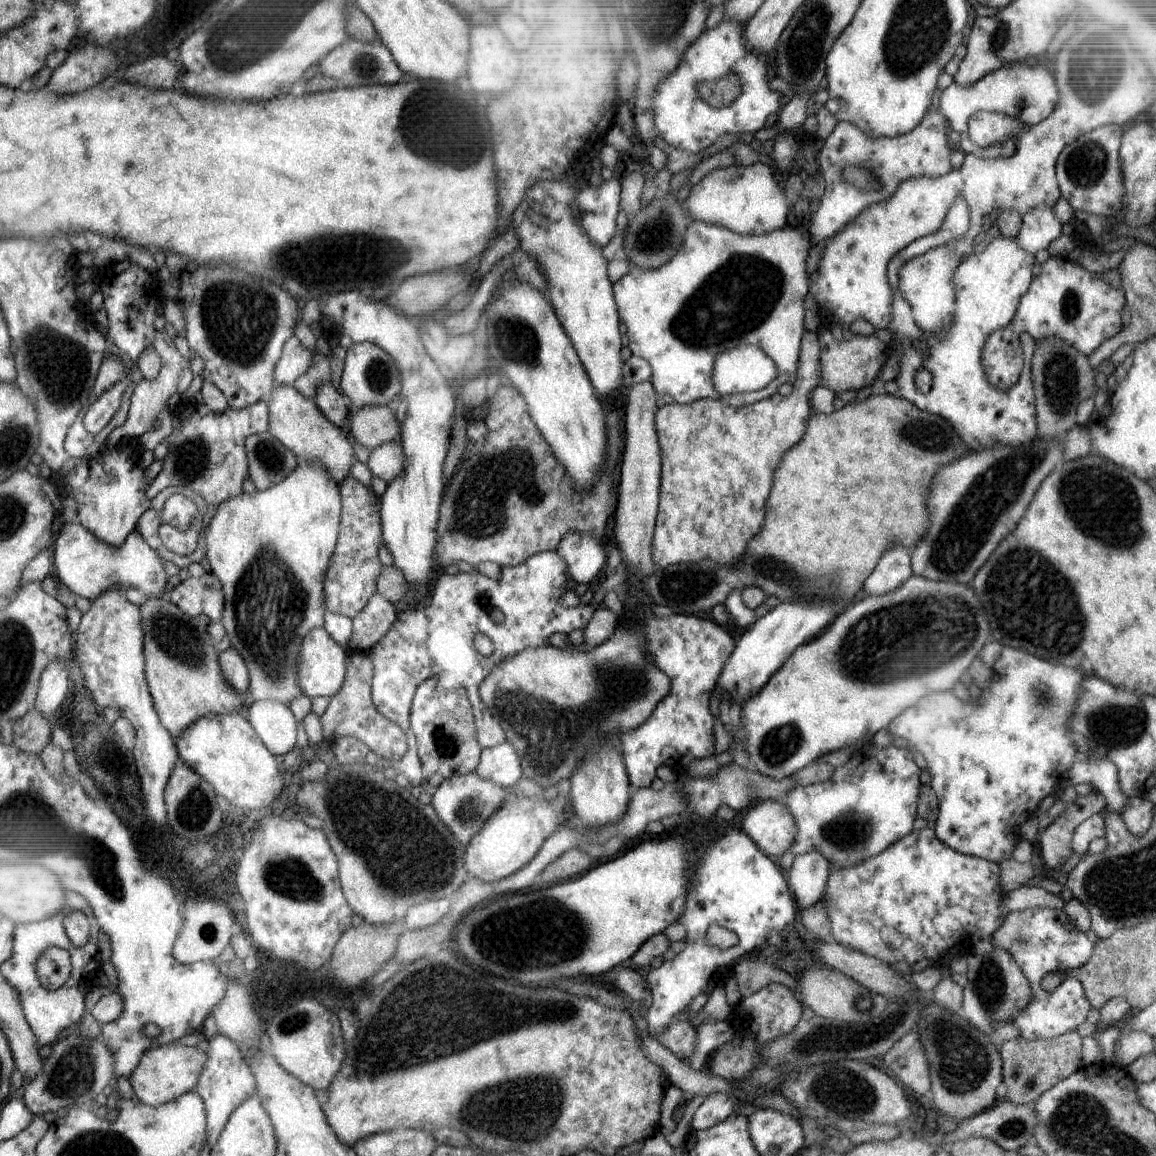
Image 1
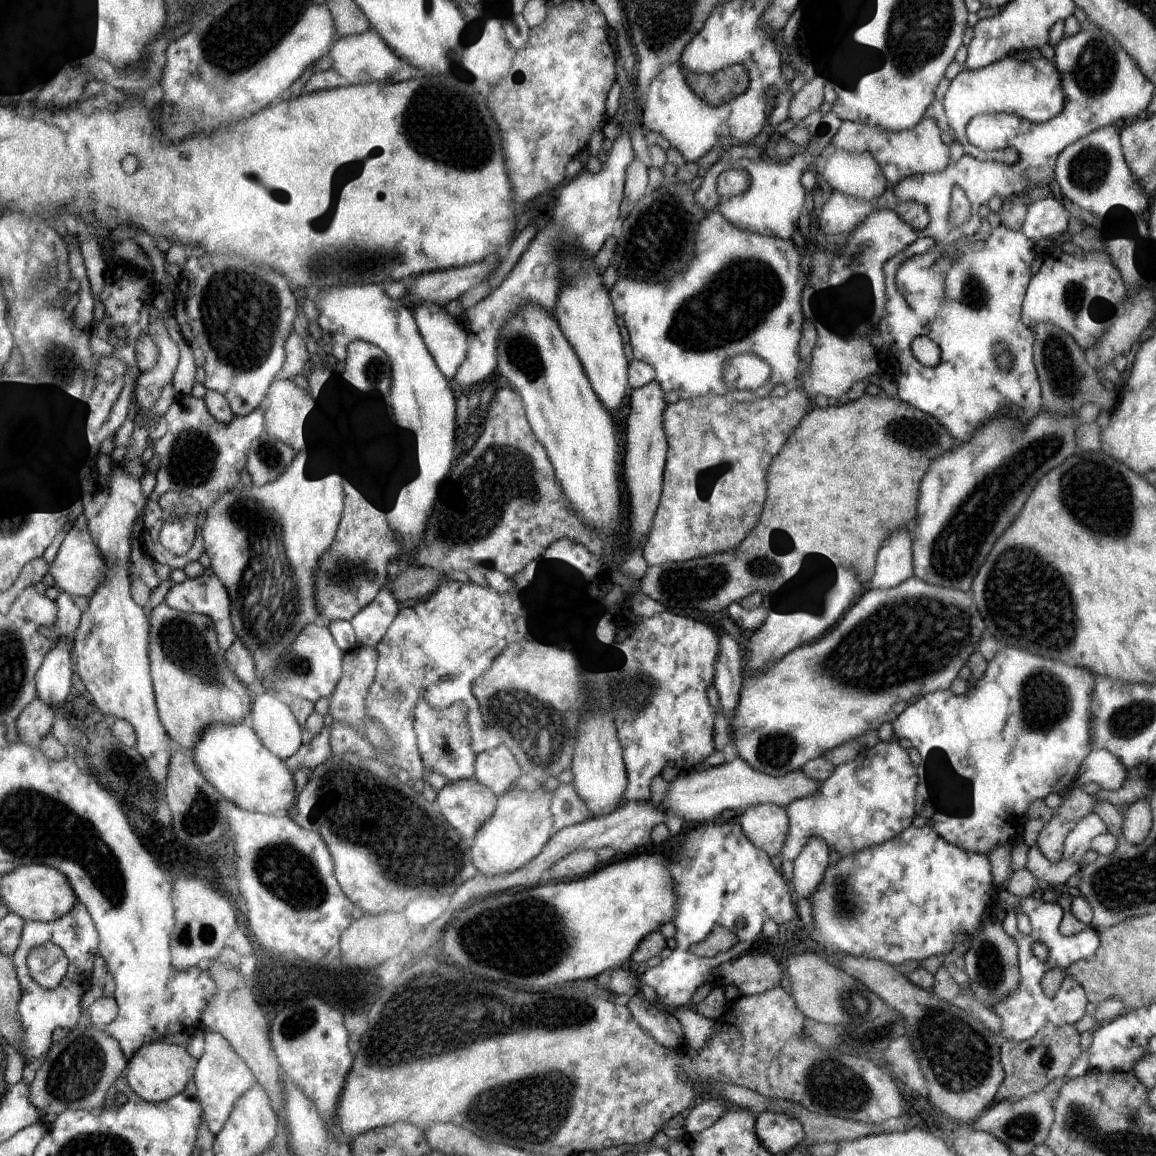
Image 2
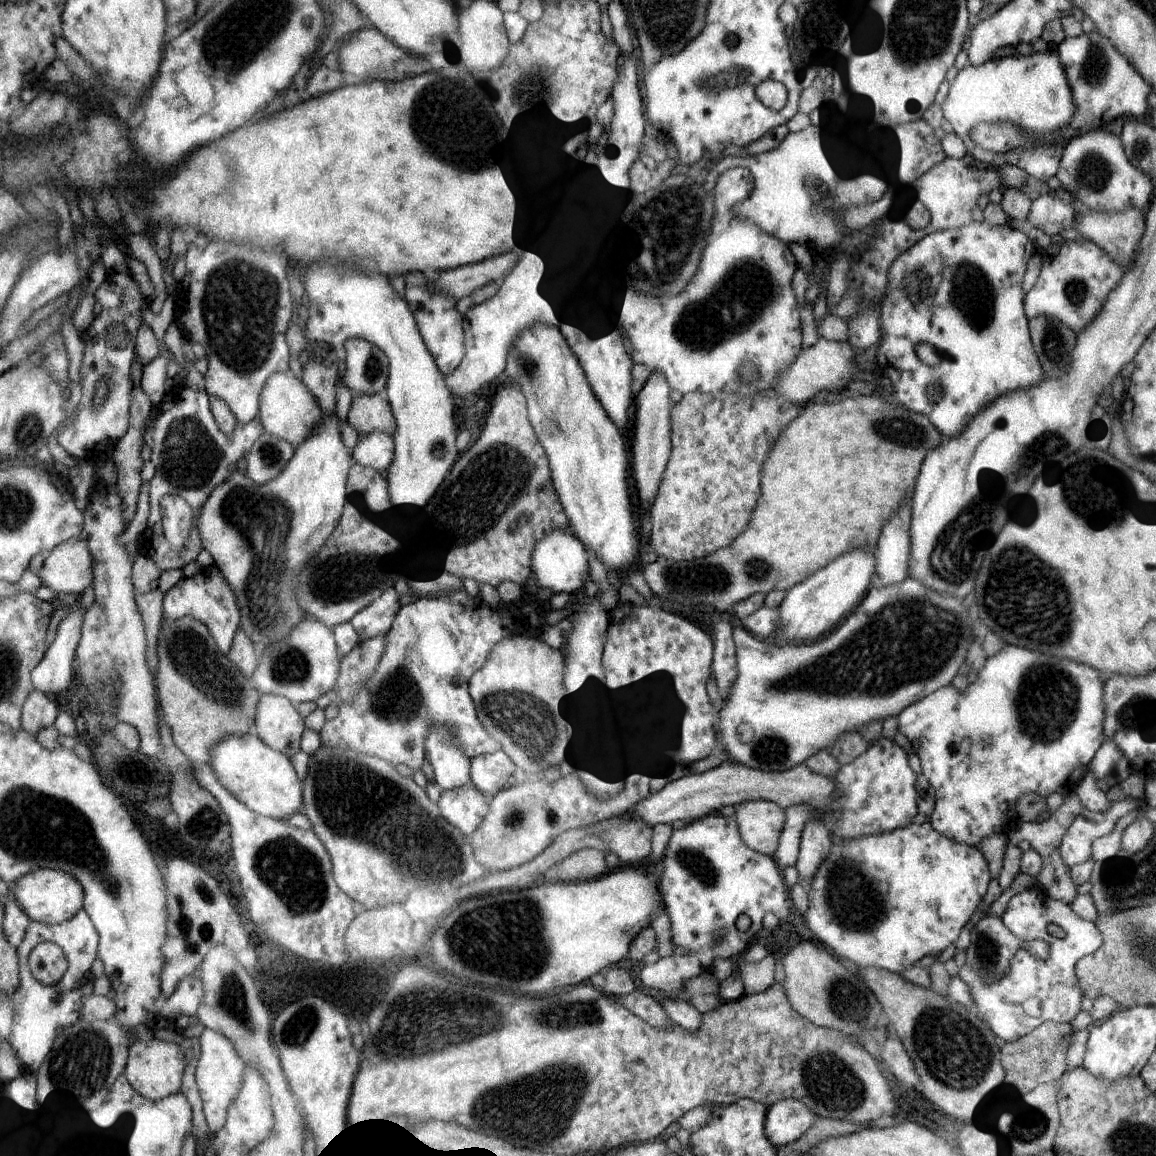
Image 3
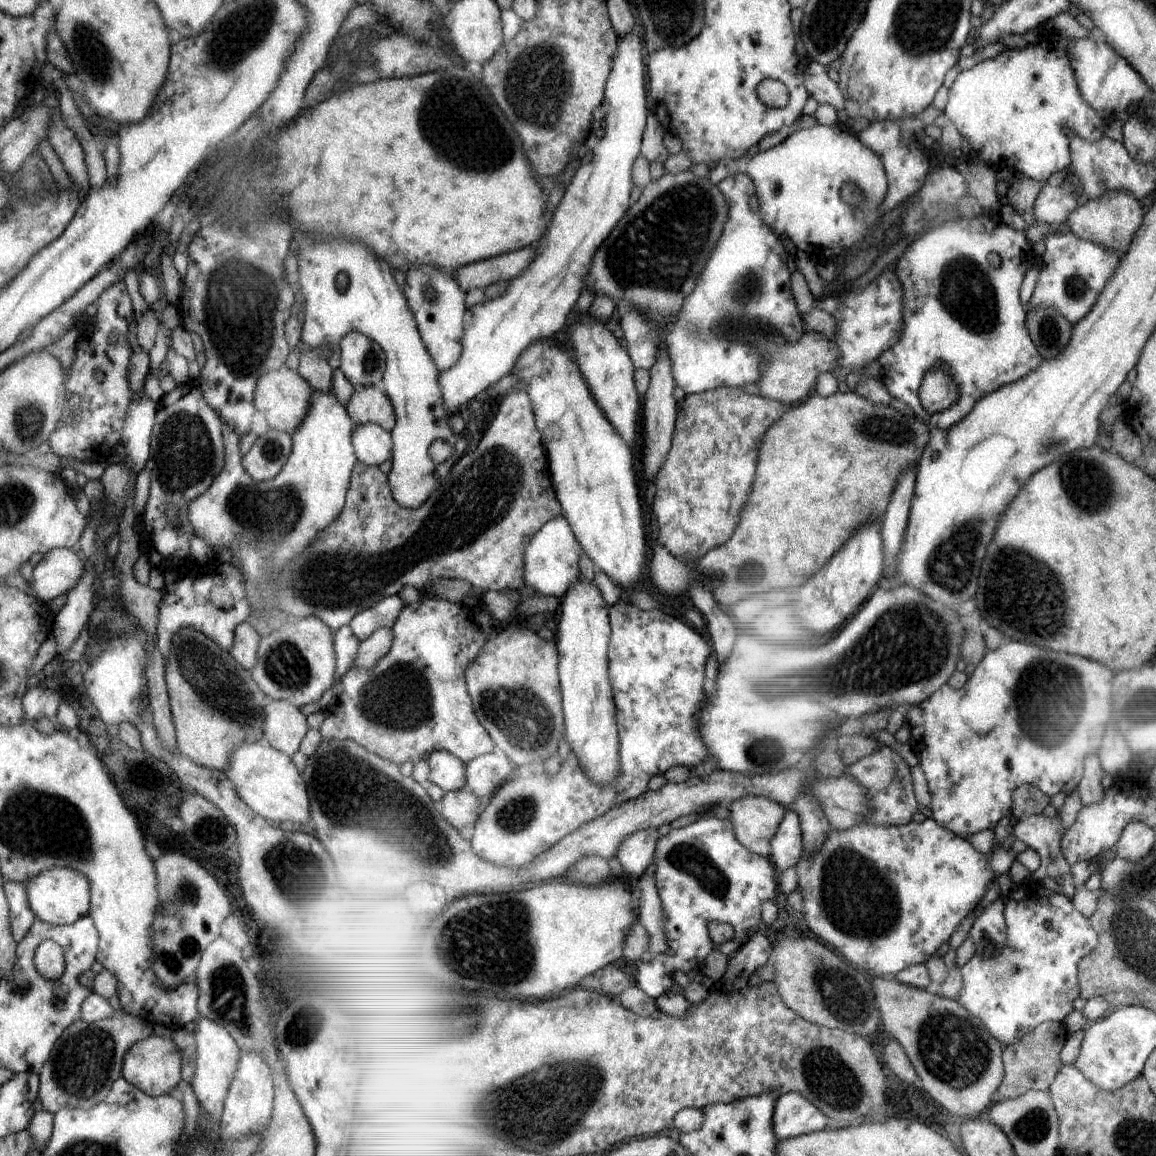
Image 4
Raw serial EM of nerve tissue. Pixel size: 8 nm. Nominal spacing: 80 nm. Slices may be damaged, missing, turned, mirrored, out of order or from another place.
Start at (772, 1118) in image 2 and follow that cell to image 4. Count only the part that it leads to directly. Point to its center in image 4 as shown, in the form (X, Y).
(794, 1116)

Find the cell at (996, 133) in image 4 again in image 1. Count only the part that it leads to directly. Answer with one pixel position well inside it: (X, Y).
(1028, 94)

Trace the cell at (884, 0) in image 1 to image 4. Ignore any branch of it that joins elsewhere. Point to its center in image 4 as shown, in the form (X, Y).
(911, 34)

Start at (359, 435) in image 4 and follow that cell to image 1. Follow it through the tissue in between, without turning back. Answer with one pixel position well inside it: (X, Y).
(388, 461)

